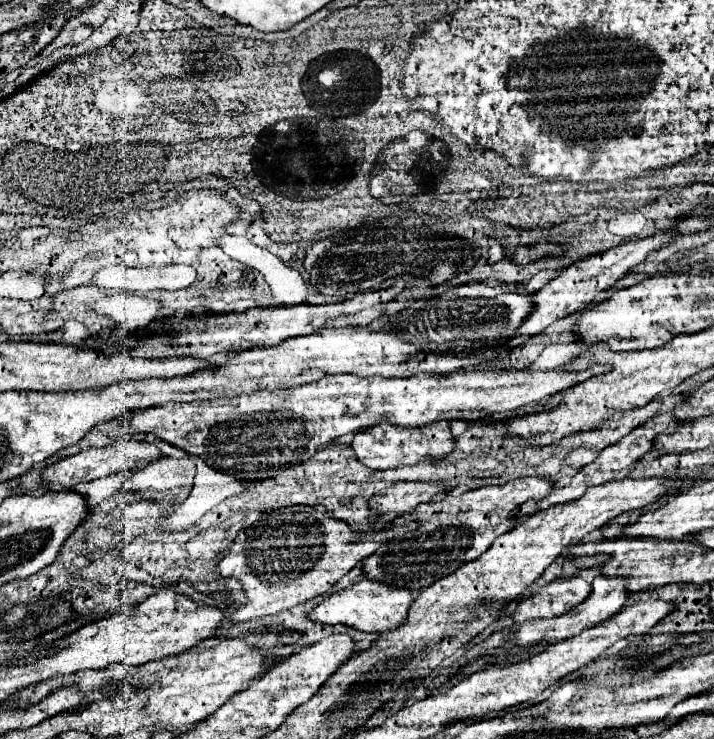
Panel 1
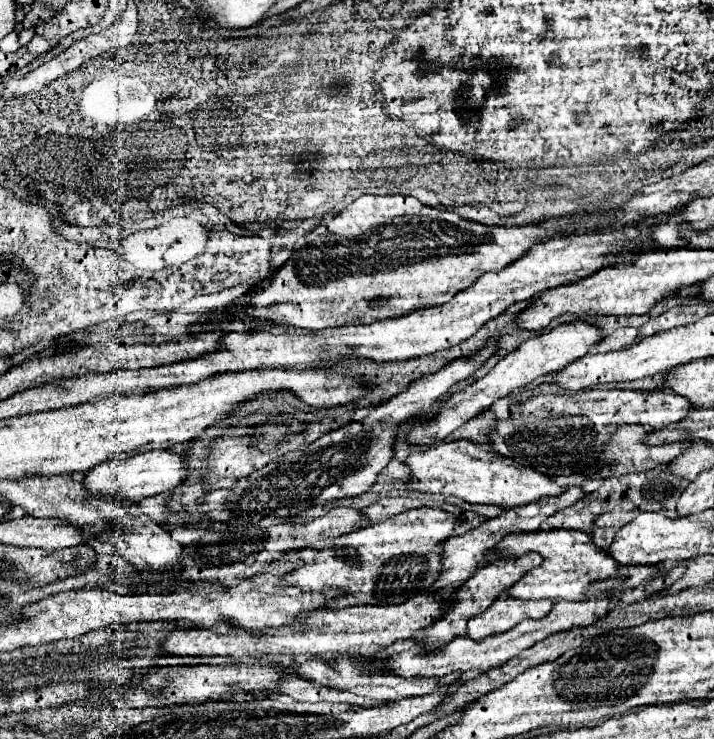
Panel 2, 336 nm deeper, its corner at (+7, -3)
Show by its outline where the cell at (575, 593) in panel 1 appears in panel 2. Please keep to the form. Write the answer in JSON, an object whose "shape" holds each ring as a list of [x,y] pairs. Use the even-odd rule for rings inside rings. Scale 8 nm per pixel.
{"shape":[[[510,595],[500,597],[486,611],[468,619],[468,637],[480,641],[488,635],[504,633],[524,619],[542,619],[550,611],[550,607],[554,607],[550,599],[524,601]]]}

